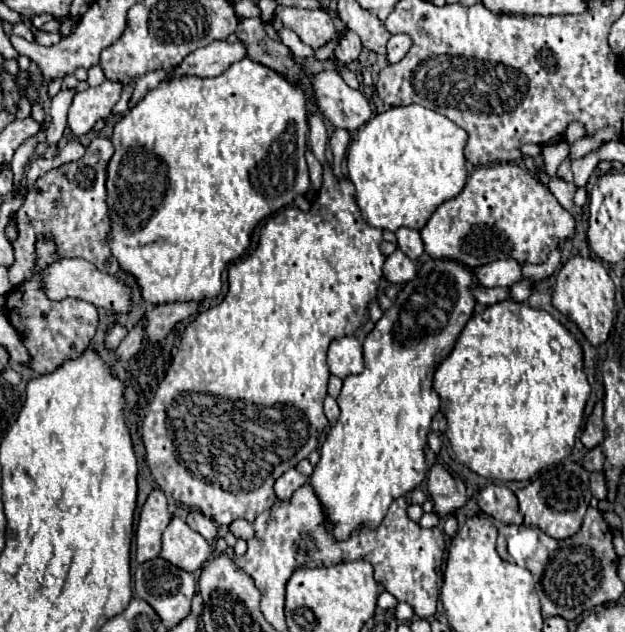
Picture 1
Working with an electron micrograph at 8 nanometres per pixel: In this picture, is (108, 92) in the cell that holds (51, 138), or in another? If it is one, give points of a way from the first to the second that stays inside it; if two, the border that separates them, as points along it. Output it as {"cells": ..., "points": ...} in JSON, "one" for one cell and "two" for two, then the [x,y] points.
{"cells":"two","points":[[67,127],[68,112],[70,111],[70,106],[72,105],[73,97],[76,95],[77,92]]}

